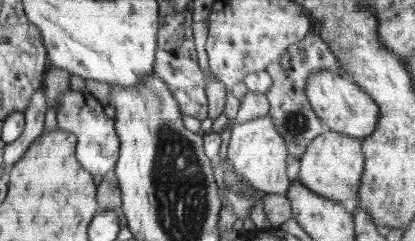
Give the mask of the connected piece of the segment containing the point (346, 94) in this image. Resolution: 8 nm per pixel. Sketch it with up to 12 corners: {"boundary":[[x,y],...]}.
{"boundary":[[345,73],[307,77],[326,129],[363,140],[378,105]]}

